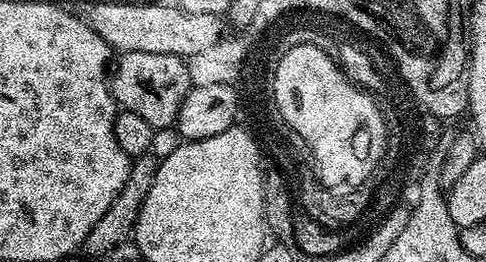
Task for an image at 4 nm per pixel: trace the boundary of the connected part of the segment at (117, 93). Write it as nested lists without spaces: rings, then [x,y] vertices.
[[[151,51],[121,53],[118,58],[117,70],[111,73],[111,88],[118,106],[124,111],[135,111],[135,115],[143,115],[155,131],[170,128],[191,88],[186,58]]]

